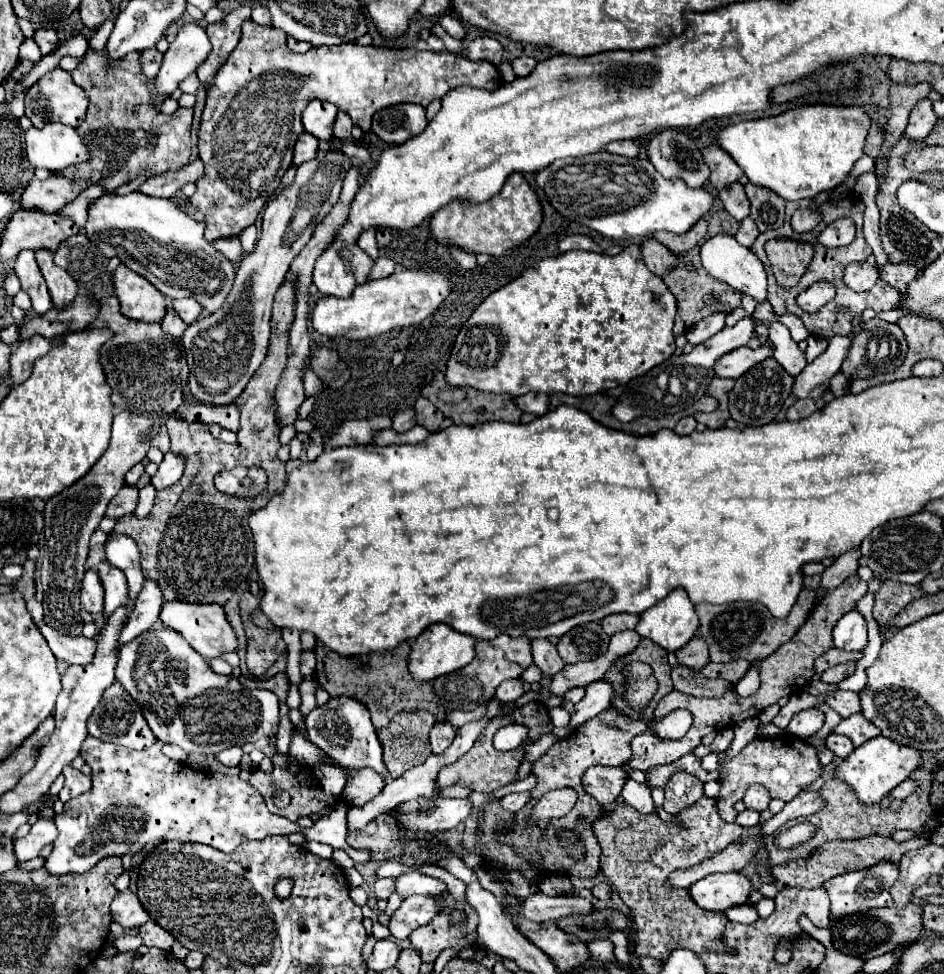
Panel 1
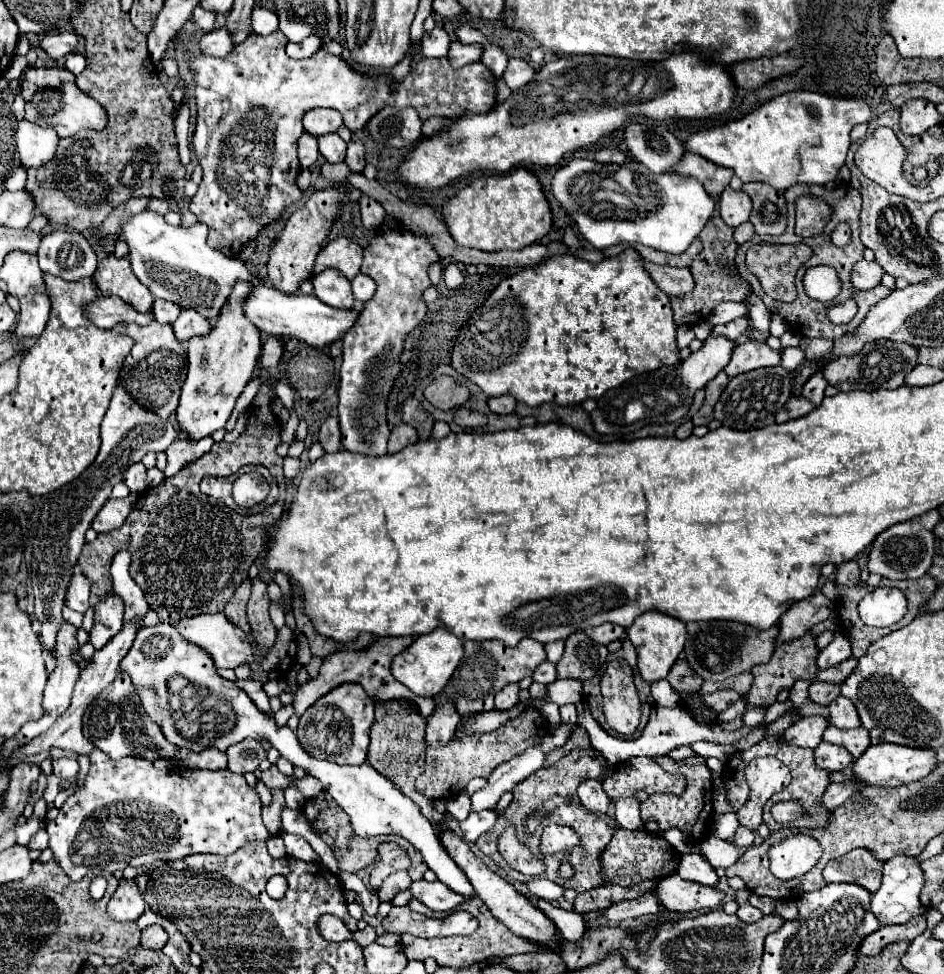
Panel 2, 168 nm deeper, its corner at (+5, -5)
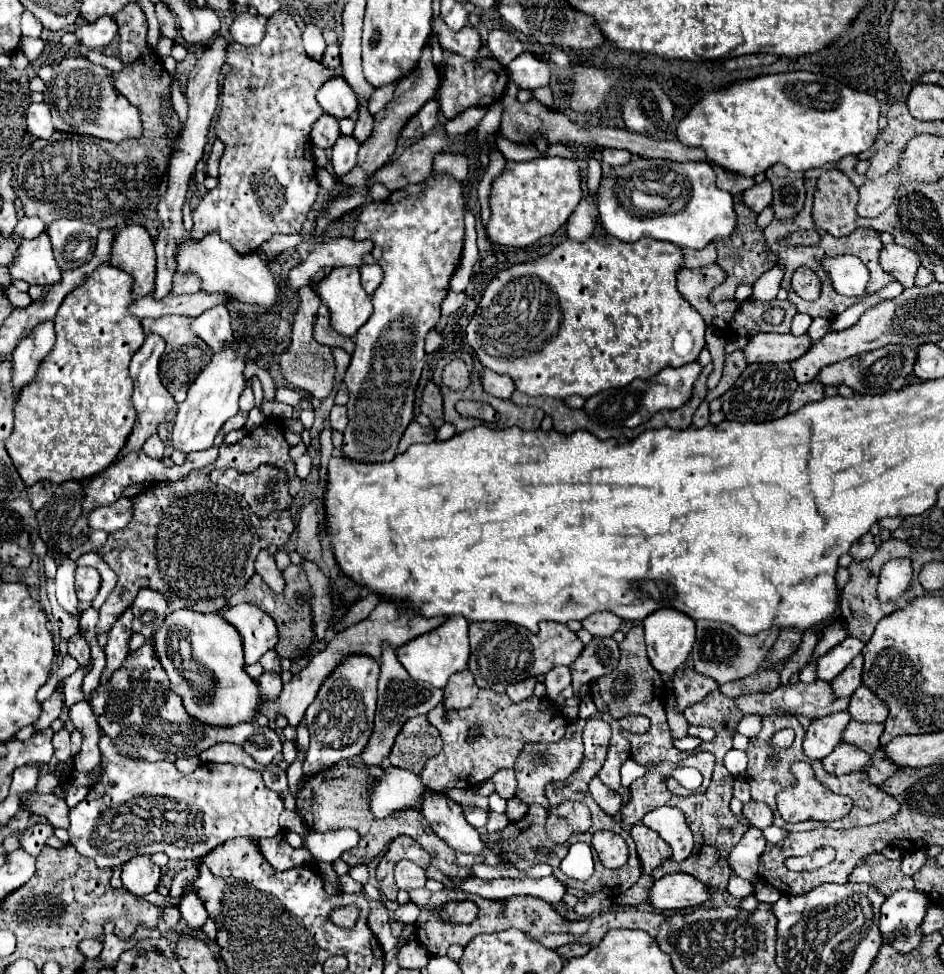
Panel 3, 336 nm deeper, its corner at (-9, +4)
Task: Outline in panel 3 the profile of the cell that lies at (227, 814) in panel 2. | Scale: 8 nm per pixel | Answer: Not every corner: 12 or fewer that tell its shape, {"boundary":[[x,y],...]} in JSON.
{"boundary":[[122,756],[70,810],[100,868],[280,832],[262,774]]}

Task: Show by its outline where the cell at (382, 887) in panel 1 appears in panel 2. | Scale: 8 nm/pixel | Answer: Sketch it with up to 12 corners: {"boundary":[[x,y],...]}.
{"boundary":[[408,871],[384,879],[378,899],[392,901],[396,893],[412,885]]}

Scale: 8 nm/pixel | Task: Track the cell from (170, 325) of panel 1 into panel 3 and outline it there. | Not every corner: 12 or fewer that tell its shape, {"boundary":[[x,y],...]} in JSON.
{"boundary":[[174,276],[172,294],[196,294],[200,282],[194,276]]}

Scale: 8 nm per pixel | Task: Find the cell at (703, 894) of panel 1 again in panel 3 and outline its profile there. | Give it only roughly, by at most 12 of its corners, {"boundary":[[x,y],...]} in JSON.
{"boundary":[[686,872],[654,882],[650,902],[660,910],[700,906],[712,890]]}

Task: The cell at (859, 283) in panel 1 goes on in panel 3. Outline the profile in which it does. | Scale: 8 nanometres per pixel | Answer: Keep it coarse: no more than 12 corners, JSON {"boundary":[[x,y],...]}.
{"boundary":[[888,244],[880,266],[912,288],[920,258],[904,246]]}

